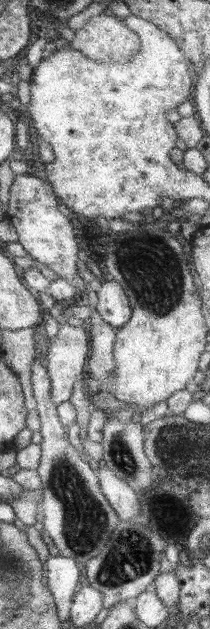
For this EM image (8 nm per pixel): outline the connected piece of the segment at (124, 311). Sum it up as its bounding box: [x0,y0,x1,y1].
[96,281,133,330]

